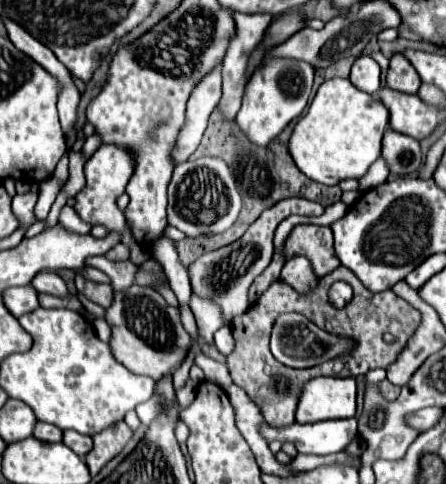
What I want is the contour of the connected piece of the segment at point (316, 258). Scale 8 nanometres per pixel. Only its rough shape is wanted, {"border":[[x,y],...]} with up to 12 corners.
{"border":[[319,225],[293,227],[283,257],[309,259],[323,277],[341,265],[333,233]]}

